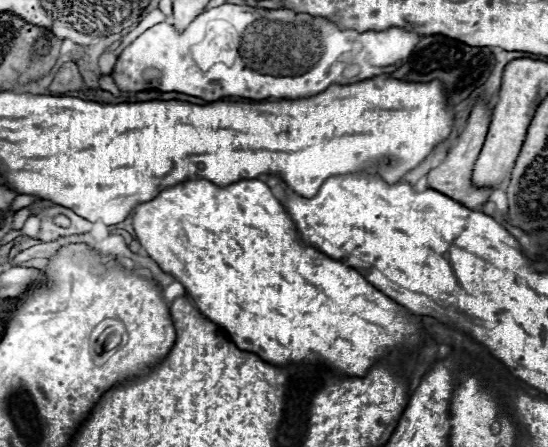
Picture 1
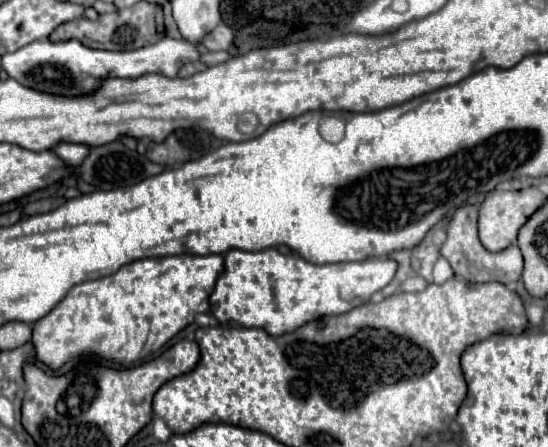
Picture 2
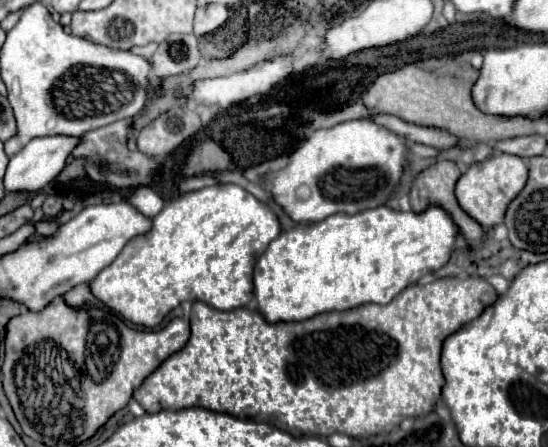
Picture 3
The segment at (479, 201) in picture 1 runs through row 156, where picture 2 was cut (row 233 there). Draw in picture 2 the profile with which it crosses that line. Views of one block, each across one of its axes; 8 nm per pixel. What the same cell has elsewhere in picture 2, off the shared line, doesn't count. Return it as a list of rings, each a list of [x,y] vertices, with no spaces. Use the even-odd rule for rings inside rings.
[[[472,204],[456,208],[452,220],[448,222],[446,230],[446,242],[442,244],[442,256],[450,262],[456,276],[468,280],[468,282],[502,282],[506,286],[512,286],[522,276],[522,254],[516,244],[508,246],[504,252],[488,252],[480,240],[478,240],[478,210]]]

